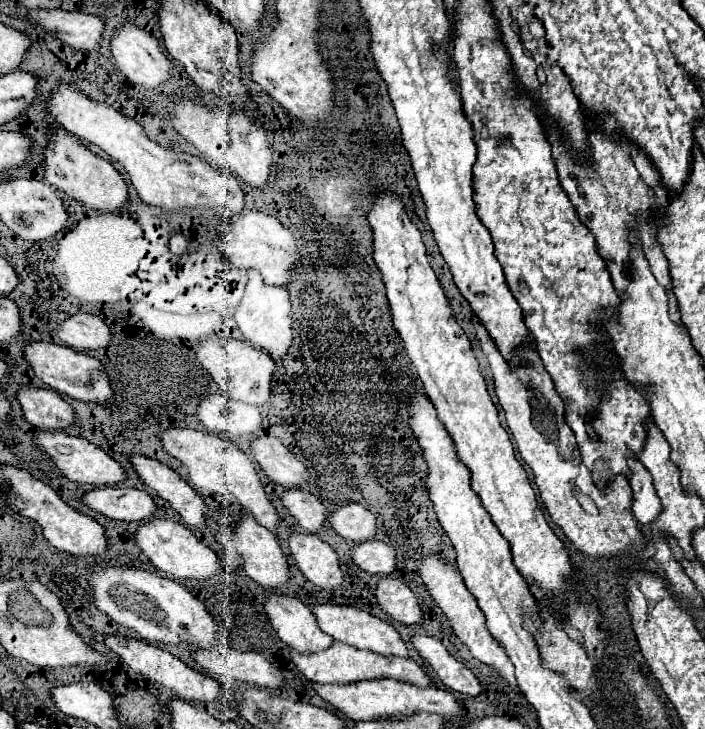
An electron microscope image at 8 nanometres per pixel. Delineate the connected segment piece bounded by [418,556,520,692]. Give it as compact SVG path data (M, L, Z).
M426 556L420 564L420 576L426 584L426 588L430 590L434 602L442 608L442 612L446 614L446 618L450 620L452 630L456 632L456 636L470 648L472 656L478 658L480 662L500 670L500 674L504 676L504 680L512 686L514 692L520 692L520 688L516 686L516 678L514 678L514 666L510 662L510 658L506 656L506 652L498 646L498 642L492 638L492 634L486 628L486 618L478 608L476 598L472 598L472 594L468 592L468 588L464 586L464 580L460 578L460 572L448 564L444 564L438 556Z

